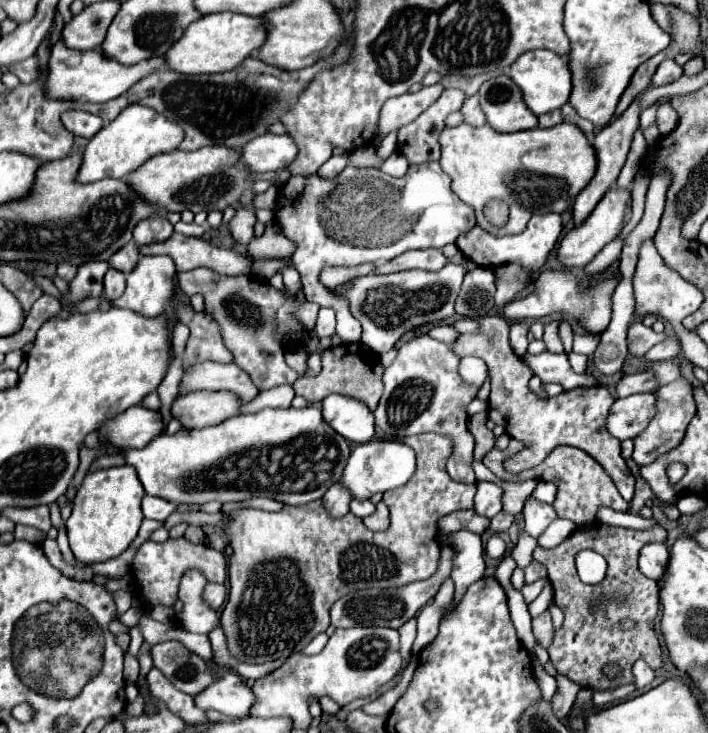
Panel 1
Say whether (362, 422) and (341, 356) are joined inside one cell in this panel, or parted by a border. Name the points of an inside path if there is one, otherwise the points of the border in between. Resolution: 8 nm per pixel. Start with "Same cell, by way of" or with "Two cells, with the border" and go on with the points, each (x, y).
Two cells, with the border (321, 405), (327, 396), (343, 393), (361, 400), (373, 411)

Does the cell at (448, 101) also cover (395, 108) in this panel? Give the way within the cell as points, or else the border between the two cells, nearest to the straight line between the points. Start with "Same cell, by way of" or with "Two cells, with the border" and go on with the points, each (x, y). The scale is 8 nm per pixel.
Two cells, with the border (398, 131), (408, 123), (413, 122), (415, 118), (418, 118), (431, 104), (434, 104), (446, 90), (446, 87)

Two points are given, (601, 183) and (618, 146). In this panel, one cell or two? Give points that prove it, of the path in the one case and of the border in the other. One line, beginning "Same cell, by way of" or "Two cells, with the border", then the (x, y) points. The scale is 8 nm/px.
Same cell, by way of (615, 165)

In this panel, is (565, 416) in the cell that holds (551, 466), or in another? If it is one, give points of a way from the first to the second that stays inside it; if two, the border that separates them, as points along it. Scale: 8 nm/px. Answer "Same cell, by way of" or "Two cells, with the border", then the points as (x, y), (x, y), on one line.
Two cells, with the border (512, 456), (505, 462), (505, 468), (509, 472), (519, 473), (538, 466), (556, 447), (567, 445), (587, 452), (591, 458), (599, 462), (606, 473)

